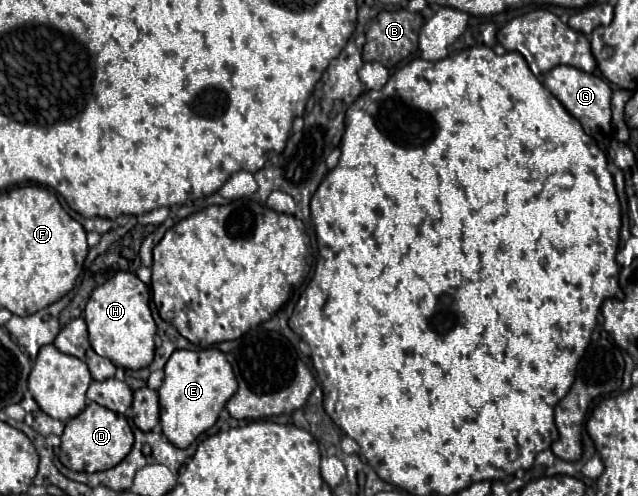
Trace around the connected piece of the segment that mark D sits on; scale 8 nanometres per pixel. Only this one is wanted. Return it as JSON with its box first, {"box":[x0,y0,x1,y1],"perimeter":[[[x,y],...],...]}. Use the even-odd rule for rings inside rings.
{"box":[62,403,134,471],"perimeter":[[[90,403],[80,415],[70,419],[66,423],[66,429],[62,433],[62,465],[66,465],[72,471],[106,471],[116,467],[132,449],[134,435],[124,415],[112,413],[110,409],[104,409],[102,405]]]}

